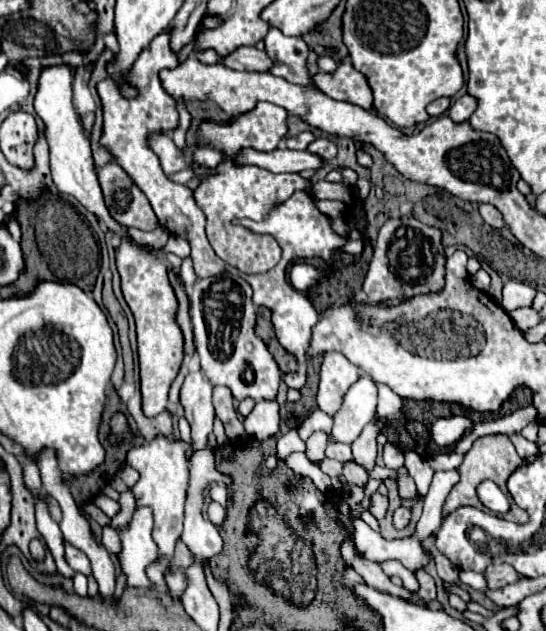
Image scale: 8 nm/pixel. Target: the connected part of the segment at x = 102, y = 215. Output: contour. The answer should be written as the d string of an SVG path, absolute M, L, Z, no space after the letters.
M48 67L40 75L38 93L34 97L34 109L46 123L44 135L50 145L52 181L60 193L68 193L68 195L76 197L88 211L92 211L100 221L104 221L104 225L110 231L118 233L118 231L122 231L122 227L110 217L110 213L104 205L102 189L98 185L94 161L92 161L92 153L90 153L90 141L88 141L86 131L82 129L82 125L76 119L76 111L74 111L74 103L72 103L72 81L74 81L74 75L68 67Z

